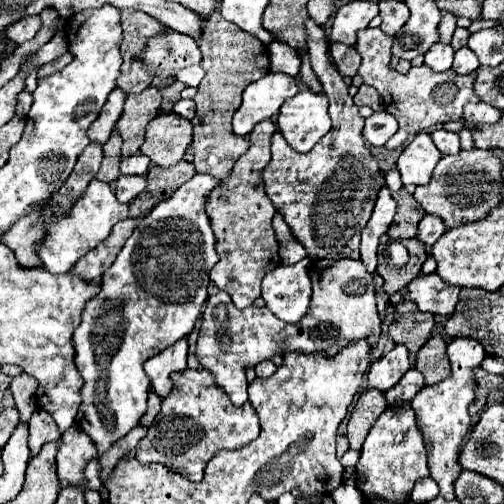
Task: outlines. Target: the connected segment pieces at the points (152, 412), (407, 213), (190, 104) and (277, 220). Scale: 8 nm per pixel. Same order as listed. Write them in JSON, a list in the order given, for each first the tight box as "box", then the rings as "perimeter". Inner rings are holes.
[{"box":[140,392,162,426],"perimeter":[[[150,392],[150,396],[148,396],[148,410],[146,410],[144,418],[140,420],[142,426],[150,426],[154,422],[156,414],[160,412],[160,402],[162,402],[162,398],[156,392]]]},{"box":[388,188,424,240],"perimeter":[[[402,188],[392,194],[394,200],[398,202],[398,210],[394,216],[394,222],[388,228],[388,236],[392,240],[402,240],[402,238],[416,238],[416,228],[418,222],[424,218],[424,210],[418,206],[418,202],[412,198],[412,194]]]},{"box":[174,100,194,120],"perimeter":[[[178,100],[174,104],[174,112],[186,120],[192,120],[194,118],[194,100]]]},{"box":[272,214,306,264],"perimeter":[[[280,214],[274,216],[272,222],[274,230],[276,230],[276,238],[280,242],[280,258],[282,264],[296,264],[298,260],[302,260],[306,256],[306,250],[302,248],[302,244],[294,238],[292,230],[288,228],[288,224],[284,222],[284,218]]]}]

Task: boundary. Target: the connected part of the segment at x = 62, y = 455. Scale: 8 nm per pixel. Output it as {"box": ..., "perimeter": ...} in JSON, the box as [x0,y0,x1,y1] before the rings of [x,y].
{"box":[56,426,96,488],"perimeter":[[[78,426],[68,428],[60,438],[60,448],[56,454],[58,462],[58,478],[62,488],[64,486],[80,486],[84,482],[84,466],[88,460],[96,456],[96,448],[90,440],[90,436],[80,430]]]}

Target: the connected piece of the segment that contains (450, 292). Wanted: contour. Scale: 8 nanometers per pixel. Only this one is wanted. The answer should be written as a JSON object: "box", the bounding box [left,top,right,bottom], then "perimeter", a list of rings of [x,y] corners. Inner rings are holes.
{"box":[408,274,458,316],"perimeter":[[[438,274],[418,276],[416,282],[408,284],[408,296],[416,302],[416,306],[422,312],[438,314],[438,316],[450,316],[454,312],[454,306],[458,302],[458,286],[446,284]]]}

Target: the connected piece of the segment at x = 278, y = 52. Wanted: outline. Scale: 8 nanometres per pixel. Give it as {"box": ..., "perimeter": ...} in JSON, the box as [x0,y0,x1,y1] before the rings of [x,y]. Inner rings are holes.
{"box":[268,40,300,74],"perimeter":[[[274,40],[268,46],[268,52],[270,52],[272,72],[282,72],[282,74],[298,74],[300,72],[300,56],[288,44]]]}

